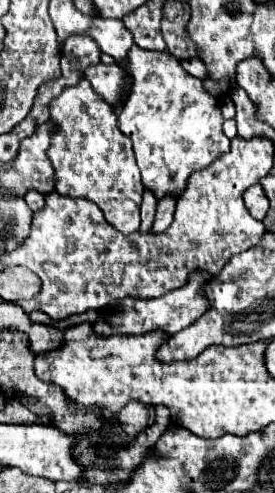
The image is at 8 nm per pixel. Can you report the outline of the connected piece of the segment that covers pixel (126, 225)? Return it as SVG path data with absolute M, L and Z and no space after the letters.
M81 79L77 87L67 87L49 107L57 131L51 137L47 155L55 169L57 191L67 197L93 201L105 219L123 235L139 231L139 203L145 187L141 187L141 175L137 163L133 163L133 145L117 127L115 109L93 91L87 79Z

